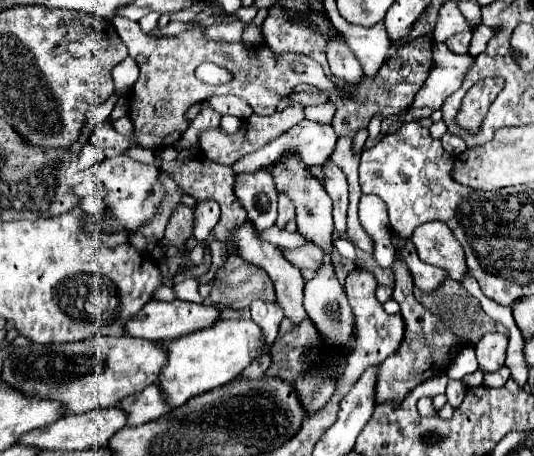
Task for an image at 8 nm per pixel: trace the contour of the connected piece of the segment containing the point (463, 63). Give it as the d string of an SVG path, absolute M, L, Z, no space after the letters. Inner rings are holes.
M435 43L433 61L435 61L435 67L431 69L427 83L419 89L419 95L415 95L415 101L409 107L409 111L395 125L391 125L389 133L395 133L405 121L417 121L421 117L429 117L435 109L441 109L443 101L461 87L463 75L467 75L475 57L451 55L445 43Z

